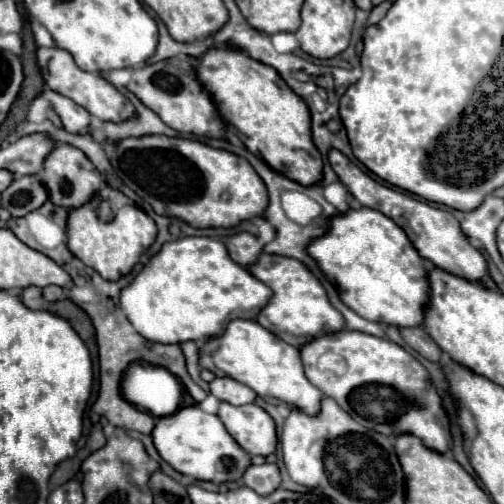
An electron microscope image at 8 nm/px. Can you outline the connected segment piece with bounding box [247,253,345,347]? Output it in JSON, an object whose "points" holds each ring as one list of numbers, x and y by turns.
{"points":[[261,253,257,257,257,261,247,267,247,271,253,277,257,277,259,281,263,281,273,291,267,305,259,311,257,323,261,323,261,327,265,327,267,331,273,331,273,335,277,335,285,343,301,347,303,343,307,343,319,335,343,329,343,325,345,325,343,317,335,307,331,307,323,285,299,261,289,259,289,257]]}

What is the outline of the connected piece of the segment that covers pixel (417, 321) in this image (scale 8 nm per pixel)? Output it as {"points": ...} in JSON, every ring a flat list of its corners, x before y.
{"points":[[361,207,347,209,329,217,327,231,321,237,315,237,307,245,307,253,317,261,325,277,335,283,341,301,369,321,381,321,395,327,417,327,423,323,423,305,427,303,427,269,419,257,413,243,407,239,405,231,385,217,377,209]]}

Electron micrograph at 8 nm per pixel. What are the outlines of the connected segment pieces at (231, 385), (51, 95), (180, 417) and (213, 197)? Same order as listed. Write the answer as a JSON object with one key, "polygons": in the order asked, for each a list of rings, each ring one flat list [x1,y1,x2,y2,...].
{"polygons":[[[215,377,209,383,209,389,219,401,227,401,231,405,247,405,247,403,253,403,257,397,247,385,231,377]],[[47,87,43,89,41,97,45,97,51,103,53,111,59,115,59,119,63,121,63,127,69,133,85,133,85,127,91,123,91,115,83,107,79,107,69,97,63,97,61,93,55,93]],[[197,405,181,407,173,415,157,419,151,437,161,459,167,461,175,471,189,475,191,479,213,481,213,483,237,481,249,467,249,455,225,431,221,419,217,415,201,411]],[[143,135,143,137,127,137,127,139,121,139,115,143,115,151,119,155,113,155,109,161,111,161,111,167,115,171,115,175,131,189,135,191,143,201,147,201,153,211,157,215,173,215,173,217,179,217,183,221,187,221,191,227,199,227,199,229,205,229,205,227,233,227,245,219,251,219,251,217,257,217,265,211,267,207,267,189,265,189,265,183,261,181,261,177,255,173,255,169,249,165,247,159,235,155,235,153,229,153,225,149,213,149,201,141,195,141,195,139,181,139,181,137,167,137,167,135]]]}

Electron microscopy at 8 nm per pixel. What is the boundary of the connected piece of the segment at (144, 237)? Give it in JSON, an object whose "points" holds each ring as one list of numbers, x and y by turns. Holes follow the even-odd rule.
{"points":[[105,185,101,187,91,201,77,209,69,209,67,217,67,249,81,259,85,265,93,267,103,279,117,281,121,275,127,275,133,265,139,261,139,255,155,241,157,227,155,221,139,209,131,199,127,199,121,191],[101,199,109,199,115,211,115,219,111,223,103,223,97,219,95,209]]}

